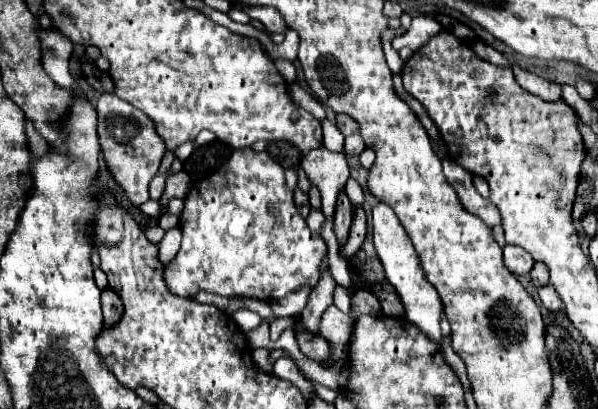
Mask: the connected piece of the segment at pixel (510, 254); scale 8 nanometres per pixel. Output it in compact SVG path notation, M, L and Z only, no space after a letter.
M505 246L503 248L503 256L505 256L505 266L515 274L527 274L531 268L533 268L533 258L529 254L525 254L525 250L521 252L521 248L517 246Z

